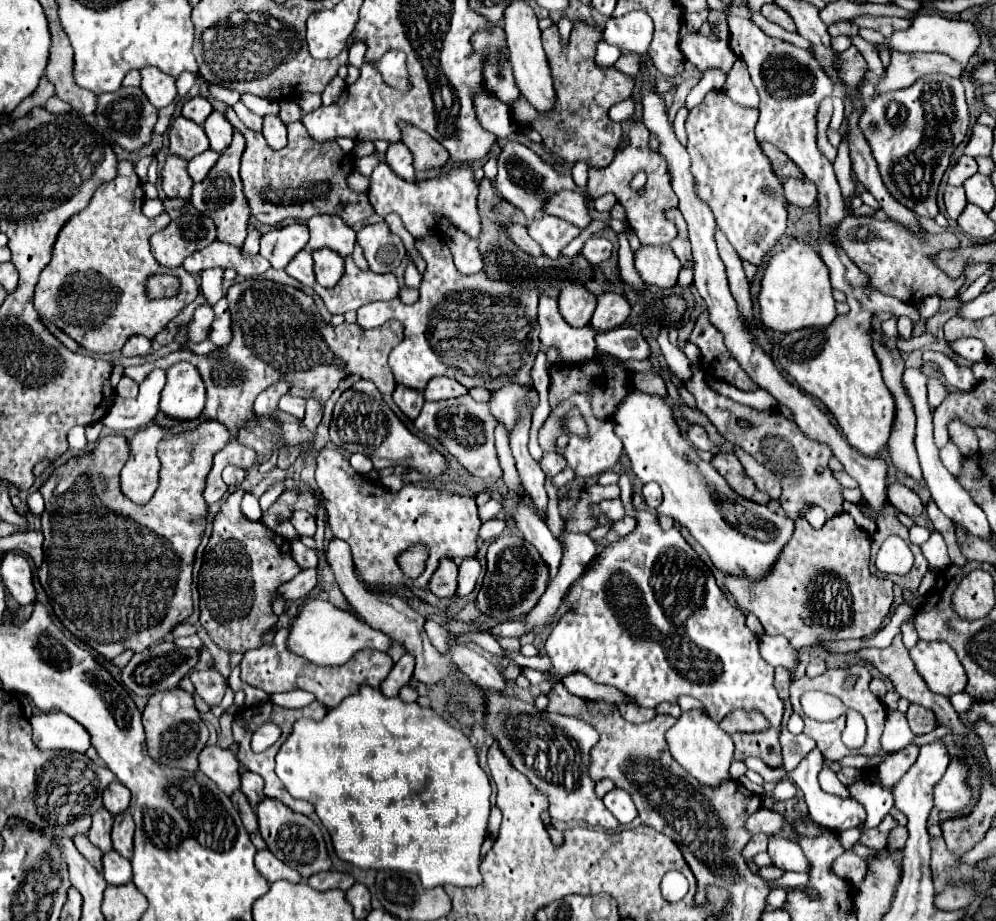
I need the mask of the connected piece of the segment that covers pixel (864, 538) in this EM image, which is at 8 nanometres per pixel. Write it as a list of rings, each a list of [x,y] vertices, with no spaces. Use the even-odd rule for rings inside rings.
[[[848,513],[828,519],[822,529],[812,529],[806,519],[798,519],[790,543],[764,581],[750,583],[748,579],[726,575],[726,587],[738,607],[760,619],[768,635],[784,635],[794,649],[810,645],[816,639],[864,639],[880,631],[892,607],[894,589],[890,579],[880,579],[870,573],[868,561],[870,535],[860,529]],[[820,571],[836,571],[836,575],[848,583],[848,591],[852,591],[852,619],[848,619],[848,627],[836,627],[836,631],[832,631],[832,627],[820,627],[820,623],[812,619],[812,611],[808,611],[808,583],[812,583],[812,575],[820,575]]]

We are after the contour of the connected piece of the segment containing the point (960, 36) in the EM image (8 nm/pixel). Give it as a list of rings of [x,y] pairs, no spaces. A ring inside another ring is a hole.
[[[918,15],[912,21],[912,27],[906,31],[896,31],[888,39],[888,45],[890,45],[890,49],[902,51],[902,53],[940,51],[940,53],[946,53],[952,59],[956,59],[964,69],[964,67],[968,67],[968,61],[974,55],[974,51],[980,47],[980,27],[978,27],[978,23],[962,21],[962,19],[946,19],[940,15]]]

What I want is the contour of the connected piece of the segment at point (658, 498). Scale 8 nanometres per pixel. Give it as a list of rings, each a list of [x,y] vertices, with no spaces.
[[[646,483],[642,489],[642,495],[644,495],[644,501],[650,509],[656,509],[662,503],[662,491],[656,483]]]

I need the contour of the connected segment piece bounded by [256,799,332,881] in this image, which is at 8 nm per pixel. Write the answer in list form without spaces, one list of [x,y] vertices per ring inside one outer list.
[[[264,799],[258,805],[258,825],[260,825],[260,835],[266,841],[268,849],[288,867],[296,869],[304,881],[320,871],[328,871],[332,867],[328,851],[326,851],[326,843],[322,839],[320,829],[312,823],[312,819],[308,819],[306,815],[294,813],[290,811],[284,803],[276,801],[276,799]]]

